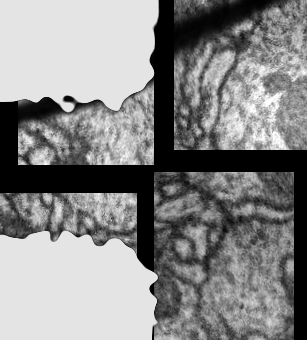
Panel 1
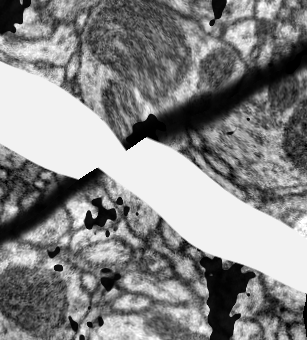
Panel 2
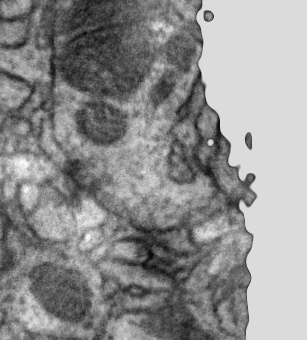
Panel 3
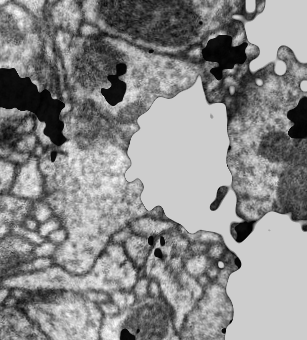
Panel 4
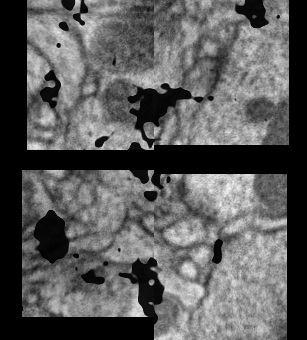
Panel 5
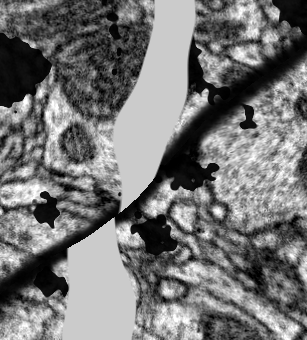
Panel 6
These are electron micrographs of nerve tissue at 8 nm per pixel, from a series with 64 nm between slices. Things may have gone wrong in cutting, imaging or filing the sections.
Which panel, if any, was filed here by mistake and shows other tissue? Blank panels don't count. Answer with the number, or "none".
none

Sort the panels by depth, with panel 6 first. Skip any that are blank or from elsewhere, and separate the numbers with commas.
6, 2, 3, 1, 5, 4

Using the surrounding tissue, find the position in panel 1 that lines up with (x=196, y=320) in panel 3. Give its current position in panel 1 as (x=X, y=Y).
(x=183, y=295)

